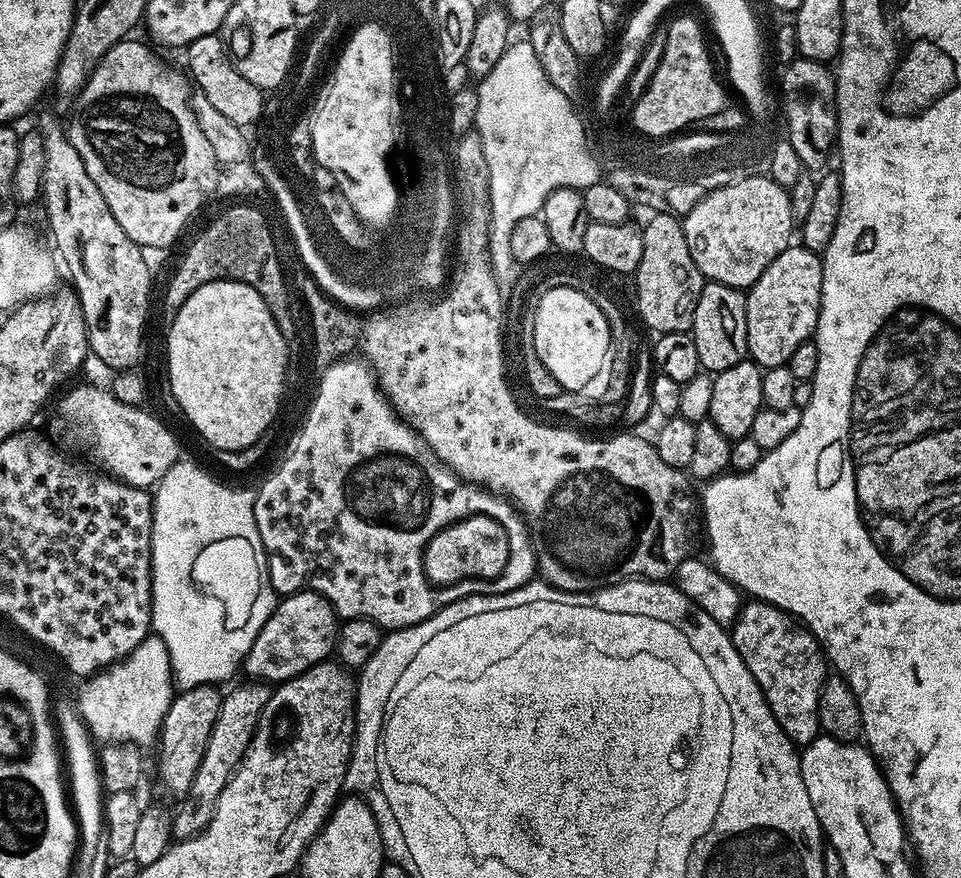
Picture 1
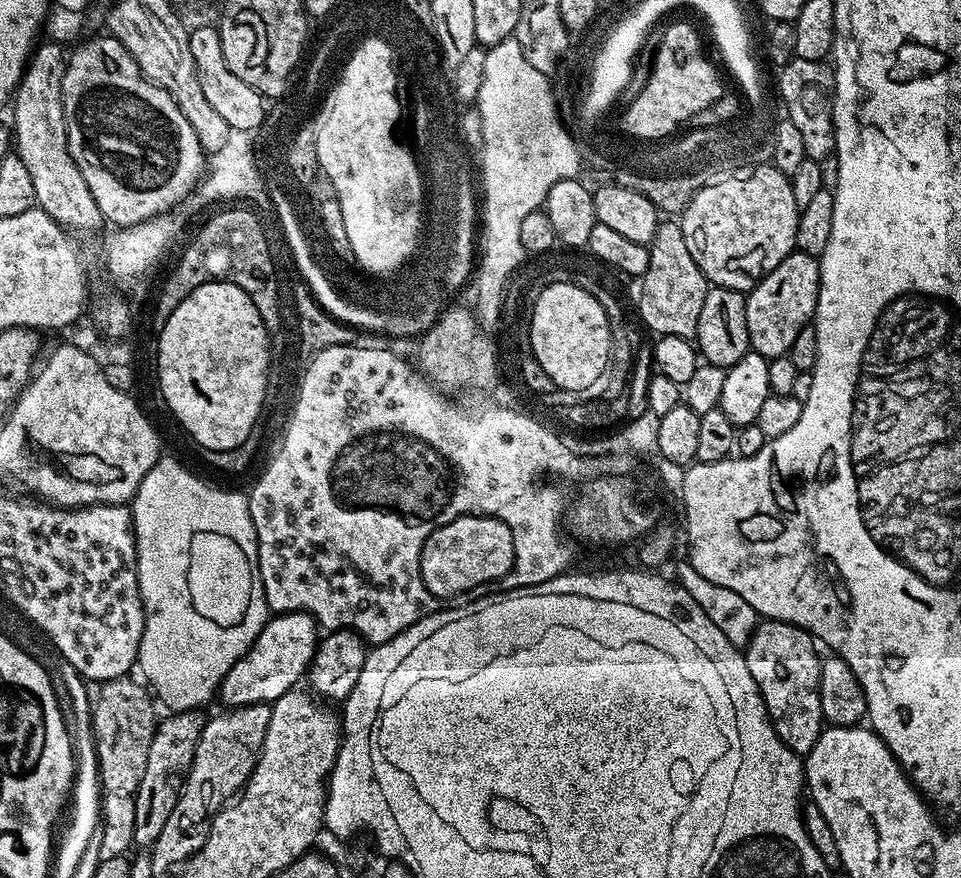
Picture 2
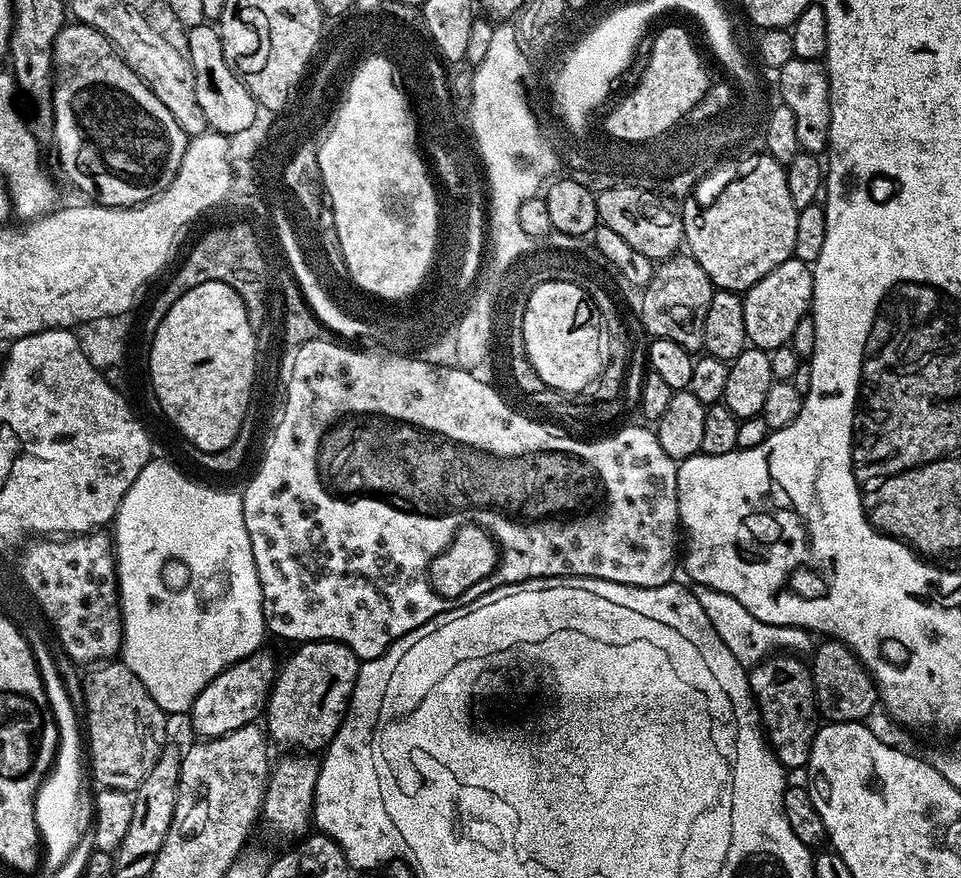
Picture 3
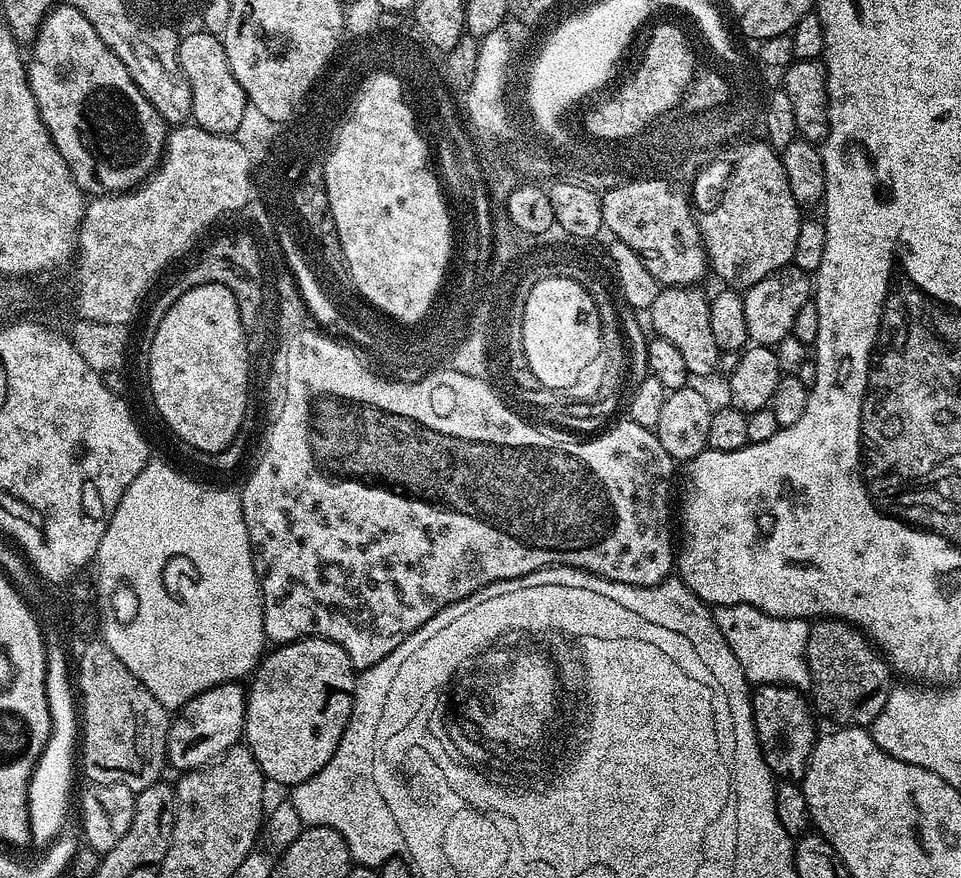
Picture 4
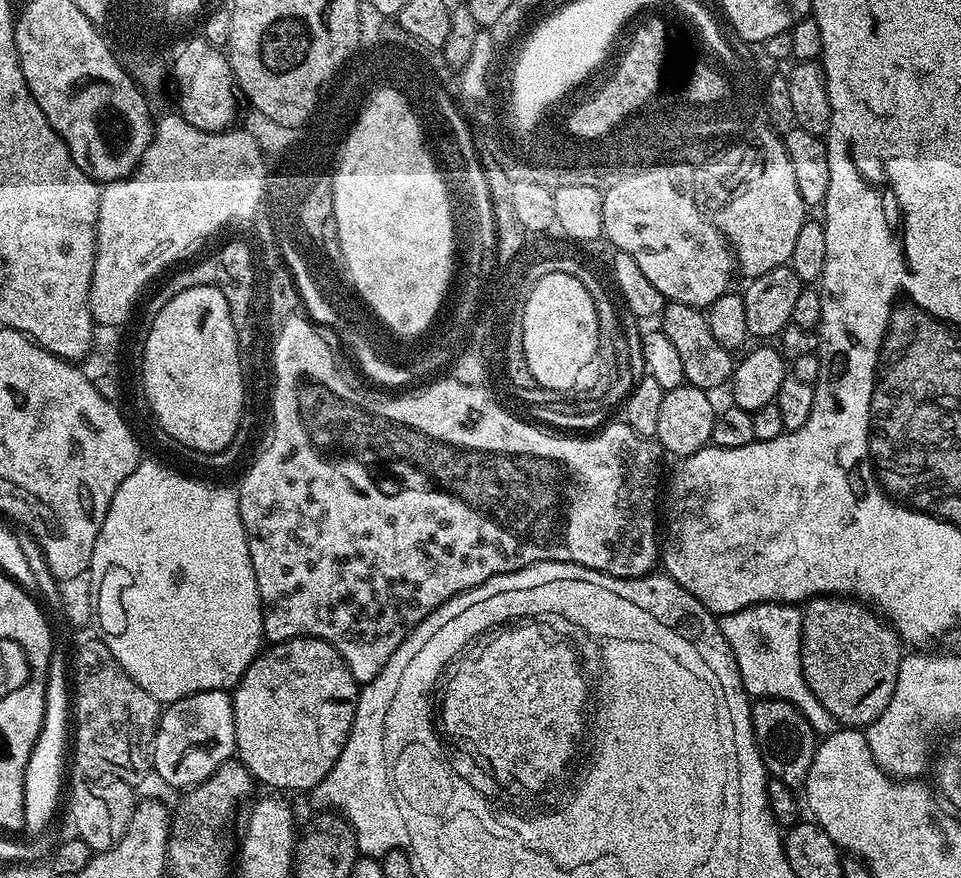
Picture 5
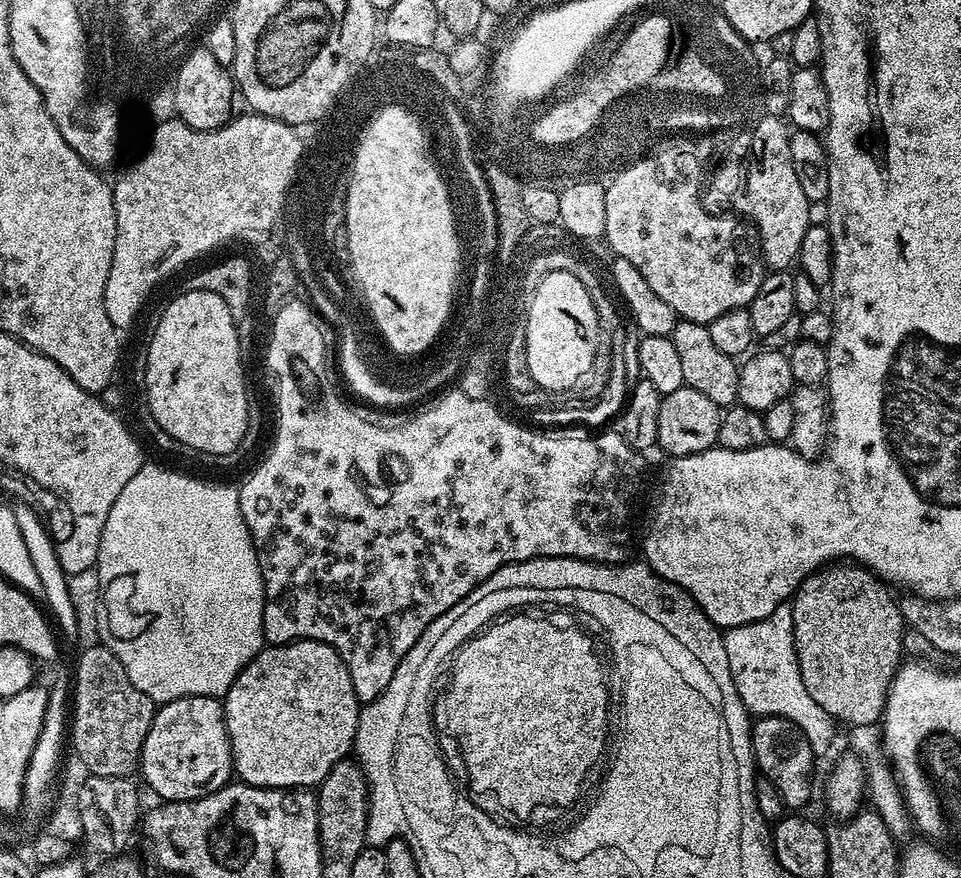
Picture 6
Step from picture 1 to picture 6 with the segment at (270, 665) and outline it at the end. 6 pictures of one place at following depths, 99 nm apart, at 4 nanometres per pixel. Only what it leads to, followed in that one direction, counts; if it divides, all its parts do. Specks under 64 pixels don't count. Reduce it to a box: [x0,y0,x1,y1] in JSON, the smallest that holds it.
[138,696,234,802]

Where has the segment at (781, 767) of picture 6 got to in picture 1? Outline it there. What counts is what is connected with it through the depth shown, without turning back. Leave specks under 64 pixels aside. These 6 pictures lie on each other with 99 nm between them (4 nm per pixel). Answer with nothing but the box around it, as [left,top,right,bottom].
[730,599,830,746]

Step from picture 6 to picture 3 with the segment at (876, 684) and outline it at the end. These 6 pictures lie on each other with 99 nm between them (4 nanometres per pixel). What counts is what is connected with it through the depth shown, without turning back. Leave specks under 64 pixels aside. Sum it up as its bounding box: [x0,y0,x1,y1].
[810,638,878,724]

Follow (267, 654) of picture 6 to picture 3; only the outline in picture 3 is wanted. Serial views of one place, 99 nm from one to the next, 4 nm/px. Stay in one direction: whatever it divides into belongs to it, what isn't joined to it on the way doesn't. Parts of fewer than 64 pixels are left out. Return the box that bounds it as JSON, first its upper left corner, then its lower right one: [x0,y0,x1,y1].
[266,640,361,754]

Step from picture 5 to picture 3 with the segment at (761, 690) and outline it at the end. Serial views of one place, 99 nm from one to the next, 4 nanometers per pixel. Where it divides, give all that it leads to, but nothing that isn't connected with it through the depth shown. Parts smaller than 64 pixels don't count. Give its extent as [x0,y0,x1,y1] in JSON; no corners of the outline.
[694,584,814,670]

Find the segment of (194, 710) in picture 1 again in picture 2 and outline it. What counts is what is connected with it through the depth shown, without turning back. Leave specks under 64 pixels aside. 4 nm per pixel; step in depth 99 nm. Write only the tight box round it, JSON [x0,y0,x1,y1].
[133,711,205,848]

